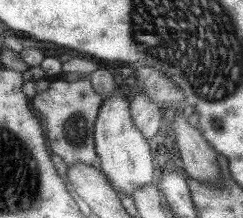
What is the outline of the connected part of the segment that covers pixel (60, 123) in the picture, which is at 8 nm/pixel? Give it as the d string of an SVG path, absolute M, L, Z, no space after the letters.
M60 77L52 78L45 92L37 93L32 98L34 109L38 110L46 126L46 137L50 141L50 149L54 155L61 157L66 165L84 163L94 166L94 123L98 117L98 109L102 107L102 97L92 89L89 78L77 80L76 83L64 83Z

